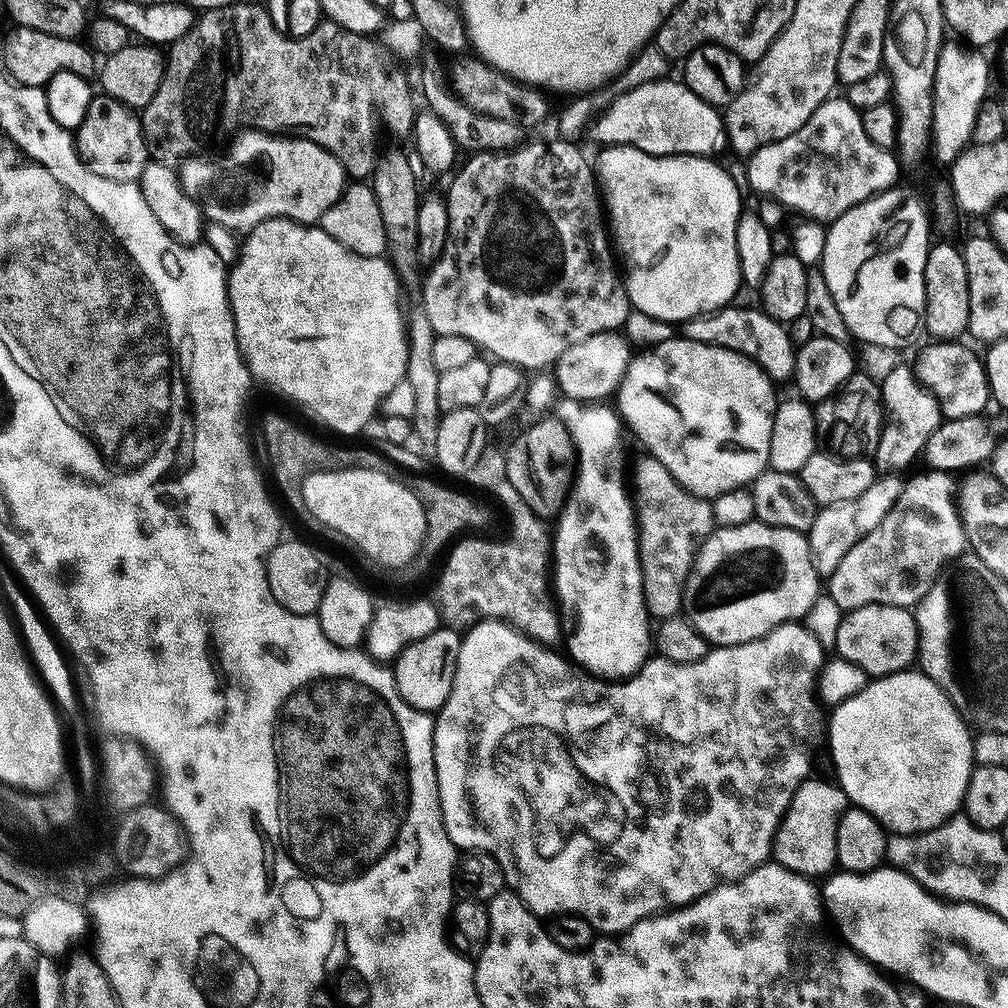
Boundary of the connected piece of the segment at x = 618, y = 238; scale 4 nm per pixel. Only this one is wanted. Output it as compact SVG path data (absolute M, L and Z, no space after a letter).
M614 144L611 146L604 146L599 149L596 160L594 156L594 171L598 181L598 187L602 193L603 199L606 201L606 220L610 225L610 236L614 241L615 251L618 253L619 259L622 261L622 279L624 281L624 289L628 291L628 303L635 311L645 312L659 320L667 320L669 322L683 322L692 320L695 316L704 316L707 312L717 312L720 308L729 307L733 303L732 300L736 296L736 291L741 291L742 281L740 278L740 267L738 266L738 246L736 245L736 231L738 230L738 222L740 221L740 214L742 205L740 205L740 188L736 185L736 180L723 168L720 164L715 164L715 159L706 156L655 156L654 154L646 154L642 150L638 150L629 144Z

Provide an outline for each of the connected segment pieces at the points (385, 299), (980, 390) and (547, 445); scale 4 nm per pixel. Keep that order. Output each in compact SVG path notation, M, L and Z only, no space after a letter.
M274 218L254 226L252 232L243 237L239 259L231 265L228 272L226 298L232 306L234 318L234 338L240 347L243 363L247 364L249 373L256 376L264 384L269 384L276 392L297 400L304 408L309 408L322 423L344 436L352 436L360 432L372 420L375 412L381 411L384 399L398 382L408 375L408 330L406 327L406 312L400 305L400 280L396 272L387 264L384 256L363 256L354 254L342 246L342 242L334 242L330 234L323 232L318 226L300 224L296 220Z
M964 342L929 343L929 348L922 349L914 363L914 371L920 383L934 394L944 420L981 415L985 411L983 408L990 404L988 375L981 353L960 343Z
M549 414L533 419L529 428L524 428L512 440L504 456L503 475L522 494L522 502L541 518L552 518L564 507L568 489L574 479L576 446L570 438L570 430L559 416Z

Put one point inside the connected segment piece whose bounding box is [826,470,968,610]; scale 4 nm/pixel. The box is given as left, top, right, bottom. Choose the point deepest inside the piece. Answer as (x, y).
(896, 564)

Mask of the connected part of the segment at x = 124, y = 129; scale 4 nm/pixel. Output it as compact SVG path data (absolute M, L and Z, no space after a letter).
M103 94L93 95L86 118L75 129L74 139L84 165L94 170L94 174L117 180L120 184L139 181L144 167L150 163L148 143L144 140L140 116L122 102Z

